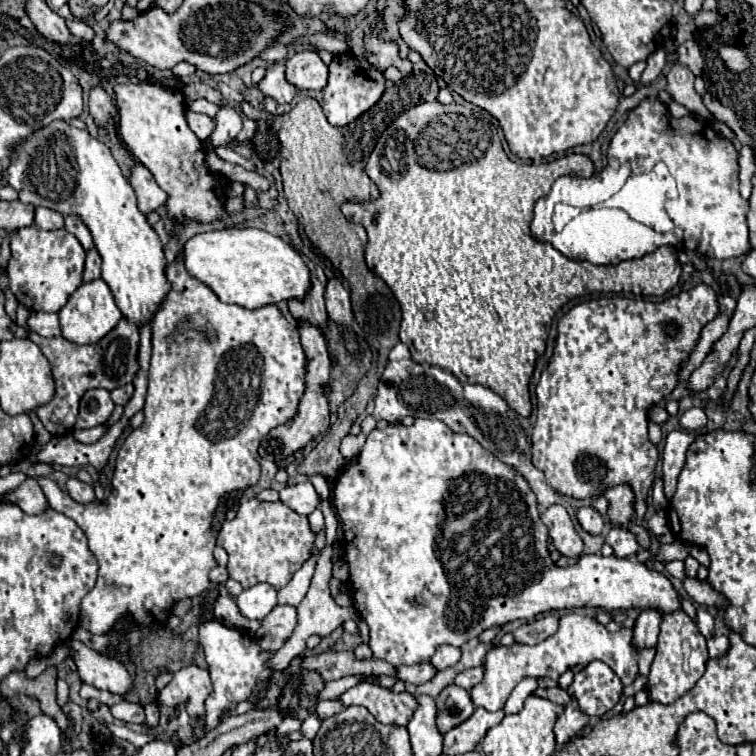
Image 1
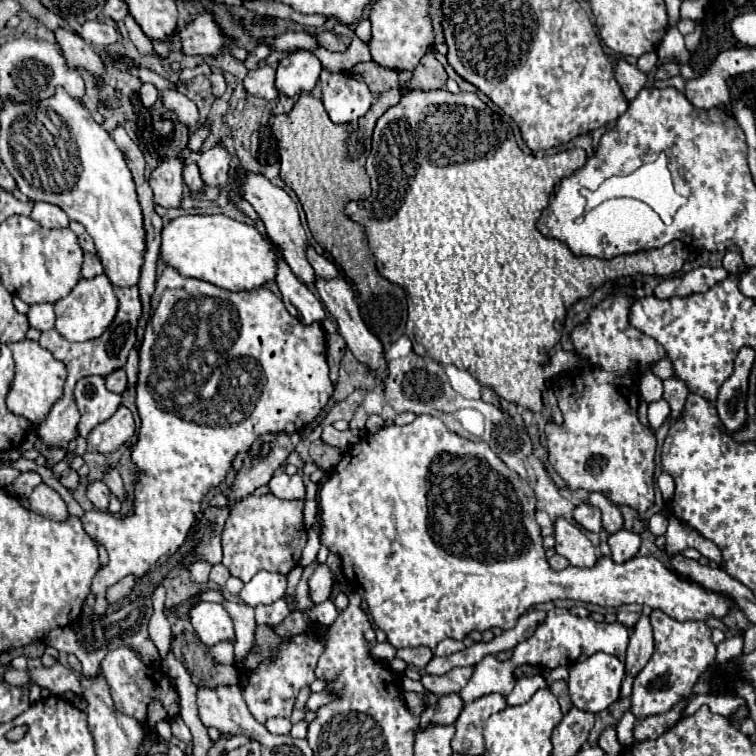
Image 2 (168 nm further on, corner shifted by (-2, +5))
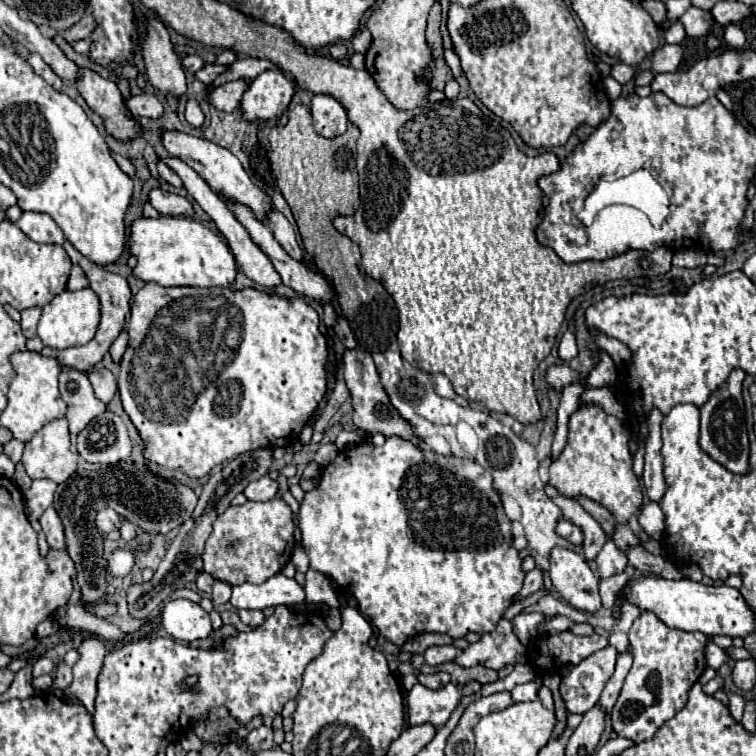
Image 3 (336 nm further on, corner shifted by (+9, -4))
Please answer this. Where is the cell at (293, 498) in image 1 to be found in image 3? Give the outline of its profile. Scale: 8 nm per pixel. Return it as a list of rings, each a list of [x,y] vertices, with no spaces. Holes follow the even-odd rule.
[[[261,476],[259,480],[249,482],[249,486],[243,490],[243,494],[247,496],[247,500],[267,502],[267,500],[275,498],[275,494],[277,494],[277,482],[271,480],[269,476]]]

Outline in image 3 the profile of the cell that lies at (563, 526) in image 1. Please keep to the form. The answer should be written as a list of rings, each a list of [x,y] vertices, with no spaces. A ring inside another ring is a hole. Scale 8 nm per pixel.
[[[555,548],[551,552],[551,582],[573,608],[589,614],[601,614],[599,578],[591,572],[585,558],[567,548]]]

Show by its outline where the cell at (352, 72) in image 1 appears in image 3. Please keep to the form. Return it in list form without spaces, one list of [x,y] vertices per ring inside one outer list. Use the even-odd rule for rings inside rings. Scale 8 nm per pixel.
[[[315,94],[311,100],[311,114],[315,132],[323,138],[335,138],[347,130],[347,112],[333,96]]]

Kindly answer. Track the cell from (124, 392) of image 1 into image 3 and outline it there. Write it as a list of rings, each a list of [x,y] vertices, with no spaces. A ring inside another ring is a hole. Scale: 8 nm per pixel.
[[[93,368],[93,370],[89,370],[87,378],[91,380],[91,384],[95,388],[95,396],[101,402],[109,404],[111,398],[115,396],[115,392],[117,392],[117,382],[115,382],[111,370],[107,370],[107,368]]]

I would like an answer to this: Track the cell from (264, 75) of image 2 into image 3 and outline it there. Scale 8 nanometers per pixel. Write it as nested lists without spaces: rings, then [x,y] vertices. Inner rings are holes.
[[[235,80],[235,82],[227,82],[225,86],[207,86],[207,94],[205,98],[209,100],[211,106],[215,106],[221,112],[235,112],[239,108],[241,96],[247,90],[247,84],[243,80]]]

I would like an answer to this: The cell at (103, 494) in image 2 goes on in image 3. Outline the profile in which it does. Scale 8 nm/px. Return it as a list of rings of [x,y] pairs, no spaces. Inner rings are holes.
[[[105,508],[105,510],[97,512],[97,526],[103,534],[107,534],[111,530],[119,530],[121,522],[123,522],[123,518],[113,508]]]

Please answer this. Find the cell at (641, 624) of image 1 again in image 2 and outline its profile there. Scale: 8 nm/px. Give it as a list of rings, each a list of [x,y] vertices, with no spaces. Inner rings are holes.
[[[642,615],[630,635],[630,645],[628,645],[628,653],[626,653],[626,671],[636,675],[648,663],[652,653],[654,653],[652,625],[650,625],[650,619],[646,615]]]

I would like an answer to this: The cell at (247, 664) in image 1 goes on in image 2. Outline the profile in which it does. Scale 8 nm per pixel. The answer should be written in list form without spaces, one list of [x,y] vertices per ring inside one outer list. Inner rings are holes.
[[[196,603],[190,611],[190,623],[206,647],[214,647],[222,641],[230,641],[232,645],[236,643],[232,619],[228,611],[218,603]]]

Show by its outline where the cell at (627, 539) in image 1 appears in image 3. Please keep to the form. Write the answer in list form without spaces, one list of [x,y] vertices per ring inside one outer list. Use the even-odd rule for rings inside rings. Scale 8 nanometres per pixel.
[[[609,540],[603,546],[603,550],[597,554],[595,562],[597,562],[599,578],[611,578],[615,574],[621,574],[627,568],[627,556],[613,544],[613,540]]]

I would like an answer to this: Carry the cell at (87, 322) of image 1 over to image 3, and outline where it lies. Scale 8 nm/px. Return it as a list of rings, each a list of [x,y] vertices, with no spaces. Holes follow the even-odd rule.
[[[91,288],[83,290],[65,290],[57,298],[53,298],[49,304],[43,306],[43,314],[37,326],[37,336],[43,340],[45,346],[63,350],[69,346],[81,346],[87,344],[99,326],[99,298]]]

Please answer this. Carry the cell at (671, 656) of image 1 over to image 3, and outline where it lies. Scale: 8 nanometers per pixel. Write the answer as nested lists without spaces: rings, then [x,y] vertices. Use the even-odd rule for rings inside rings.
[[[641,612],[633,622],[631,632],[633,666],[625,678],[617,704],[611,710],[611,722],[617,736],[643,742],[671,720],[687,702],[689,688],[699,680],[705,670],[705,644],[707,636],[701,632],[685,632],[665,626],[653,612]]]

